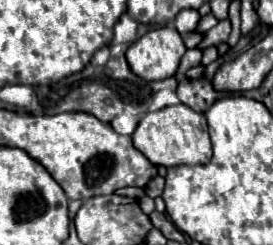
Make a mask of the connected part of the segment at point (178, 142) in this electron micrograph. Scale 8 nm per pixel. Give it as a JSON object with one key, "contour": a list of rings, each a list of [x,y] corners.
{"contour":[[[185,104],[167,106],[157,112],[147,112],[139,126],[133,132],[133,144],[135,148],[155,166],[195,166],[195,164],[207,164],[211,160],[211,138],[207,132],[207,120],[203,114],[195,112],[193,108]]]}

